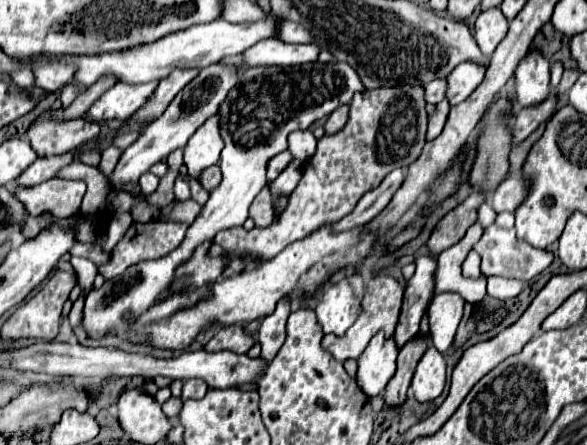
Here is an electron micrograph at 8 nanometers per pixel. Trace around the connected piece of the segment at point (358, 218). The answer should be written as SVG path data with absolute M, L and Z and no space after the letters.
M394 169L392 173L388 173L384 177L384 181L376 189L372 189L360 197L360 201L356 203L352 213L348 213L340 221L332 223L330 229L334 233L340 233L340 231L350 231L354 227L360 227L360 225L366 225L368 221L372 221L390 203L392 195L402 185L402 181L404 181L404 171Z

